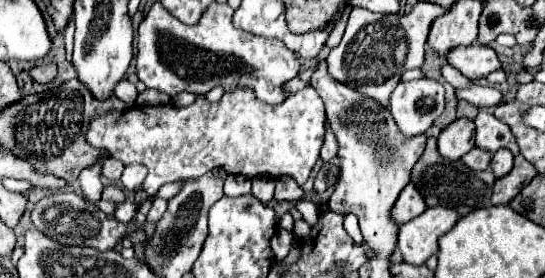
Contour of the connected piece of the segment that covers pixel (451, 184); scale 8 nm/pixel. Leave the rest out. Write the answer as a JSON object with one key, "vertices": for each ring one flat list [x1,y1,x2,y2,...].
{"vertices":[[429,137,425,153,417,161,417,167,413,169,413,183,417,183,417,189,421,191,425,203,429,207,433,205,443,205,443,207,453,207,461,217,467,215,473,209,479,207,489,207,491,205,491,189,495,183,495,175,491,169,485,171,471,171,465,167,461,161,449,161,443,159,437,151,437,139]]}

